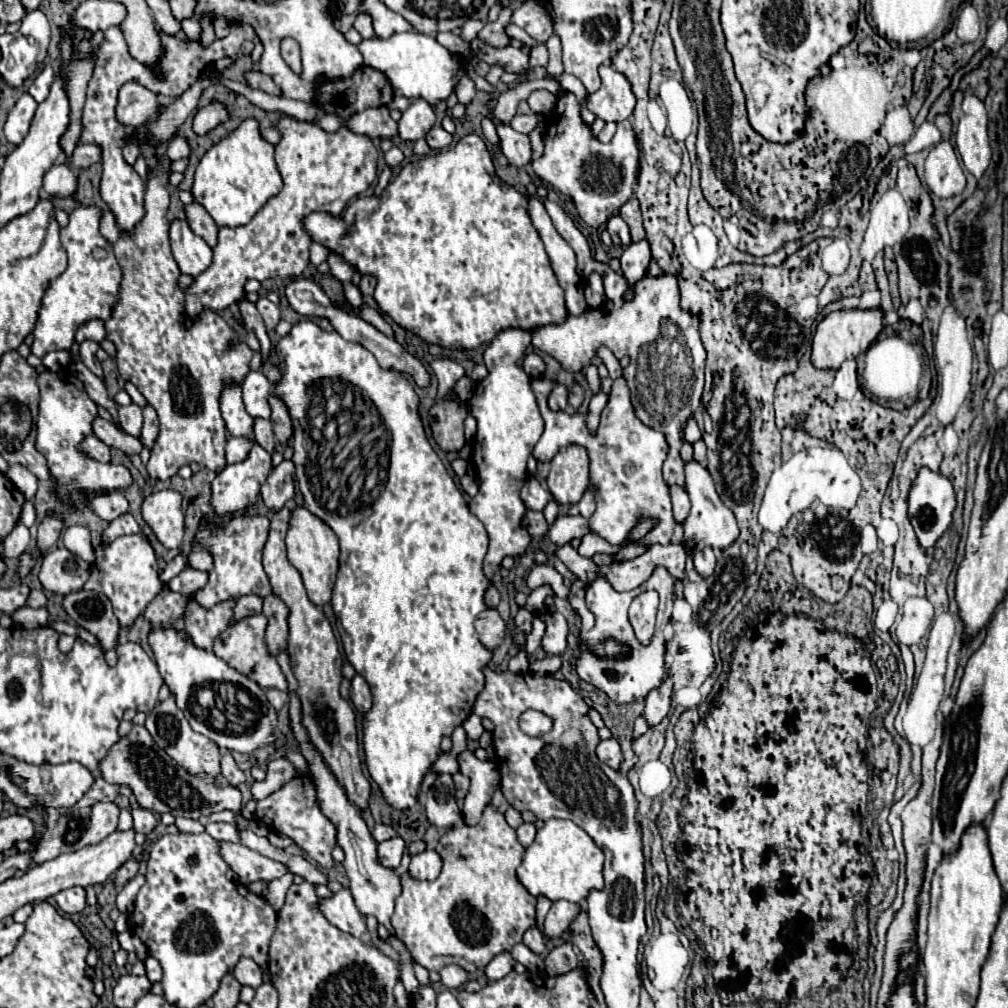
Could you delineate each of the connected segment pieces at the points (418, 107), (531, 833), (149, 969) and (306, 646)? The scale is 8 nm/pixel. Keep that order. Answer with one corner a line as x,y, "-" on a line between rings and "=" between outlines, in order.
412,100
408,110
402,114
398,122
398,136
406,142
416,142
430,132
430,128
434,126
434,120
436,120
436,114
432,106
426,104
426,100
=
522,824
518,830
516,830
516,834
518,834
518,842
522,844
522,846
530,846
532,842
534,842
534,836
536,836
536,826
534,824
=
148,956
144,960
144,964
146,964
146,976
148,976
148,980
150,982
160,982
162,980
162,966
160,966
160,962
156,958
=
284,506
280,512
274,512
270,516
270,536
264,546
264,570
270,578
272,592
286,602
290,608
288,616
288,626
290,626
290,636
288,636
288,652
290,652
290,662
292,670
298,680
298,694
302,696
302,706
304,706
304,724
310,734
312,744
316,750
322,754
324,762
336,776
338,784
344,788
348,800
358,808
360,816
370,804
372,796
372,784
362,772
360,756
358,756
358,730
356,730
356,716
350,708
350,704
342,698
340,694
340,684
342,684
342,656
332,632
332,626
328,618
322,614
318,606
314,606
308,600
306,588
302,584
300,572
288,562
286,558
286,532
290,526
290,516
292,510

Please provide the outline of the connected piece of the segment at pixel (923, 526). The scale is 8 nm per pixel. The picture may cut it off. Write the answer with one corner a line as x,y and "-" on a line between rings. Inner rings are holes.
922,468
908,492
908,518
916,532
916,538
924,550
934,548
934,544
942,538
942,534
952,524
952,512
956,508
956,492
952,482
940,472
932,472
930,468

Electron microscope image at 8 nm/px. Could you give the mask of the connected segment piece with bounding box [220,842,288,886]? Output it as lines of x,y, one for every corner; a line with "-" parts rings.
220,842
222,858
228,862
228,866
236,872
238,880
244,886
250,886
252,882
272,882
274,878
280,878
288,872
288,866
276,860
270,860
244,844
234,842

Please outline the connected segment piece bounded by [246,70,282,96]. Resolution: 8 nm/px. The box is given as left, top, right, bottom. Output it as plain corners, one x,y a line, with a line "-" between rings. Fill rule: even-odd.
258,70
246,74
246,80
248,80
250,88
256,88
256,90
262,90
262,92
268,92
268,94
272,94
272,96
280,96
280,94
282,94
282,90
276,86
276,82
274,82
270,76
266,76
266,74
258,72

